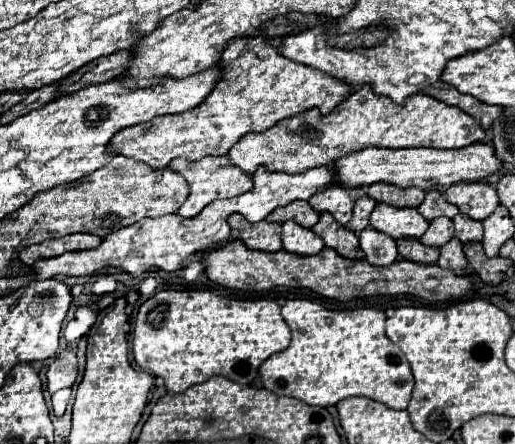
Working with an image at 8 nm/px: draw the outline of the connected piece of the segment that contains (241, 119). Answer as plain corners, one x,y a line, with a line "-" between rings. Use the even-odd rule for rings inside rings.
269,22
259,28
257,36
235,38
227,44
219,60
223,78
203,104
185,114
157,116
149,122
123,128
111,138
109,148
159,170
177,156
199,160
207,154
227,154
247,132
265,132
279,120
303,110
319,108
321,114
335,110
347,98
351,87
331,76
327,78
325,74
315,76
317,72
305,64
287,62
287,58
279,54
279,44
285,36
267,38
267,26

